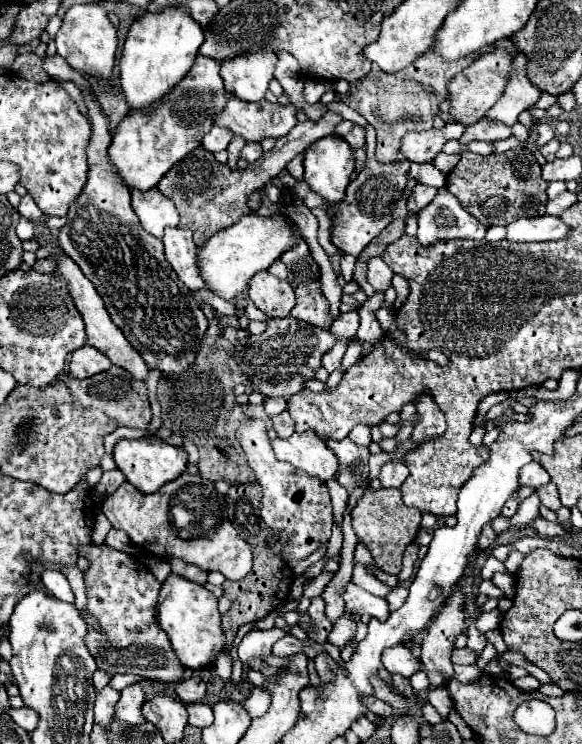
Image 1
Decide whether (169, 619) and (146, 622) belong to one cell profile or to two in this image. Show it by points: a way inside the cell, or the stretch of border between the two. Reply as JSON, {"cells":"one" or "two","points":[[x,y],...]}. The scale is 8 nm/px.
{"cells":"two","points":[[161,583],[157,619],[162,630],[168,635],[172,648],[185,669]]}

